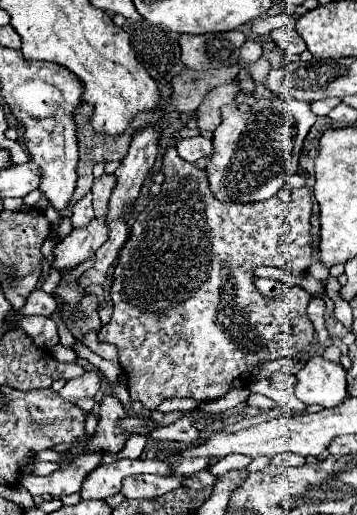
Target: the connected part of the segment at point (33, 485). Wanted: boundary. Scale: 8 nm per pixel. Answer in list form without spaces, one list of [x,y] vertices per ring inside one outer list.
[[[91,453],[89,457],[81,457],[69,465],[59,467],[47,477],[37,477],[37,475],[22,474],[19,482],[35,497],[35,495],[51,495],[51,497],[63,497],[63,495],[73,495],[81,491],[81,483],[87,477],[91,469],[97,467],[101,461],[101,453]]]

